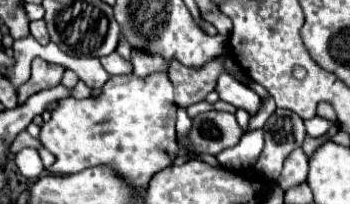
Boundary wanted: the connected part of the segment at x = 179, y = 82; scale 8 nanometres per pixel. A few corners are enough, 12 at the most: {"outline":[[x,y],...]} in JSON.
{"outline":[[222,57],[202,69],[170,63],[176,105],[188,107],[214,91]]}

